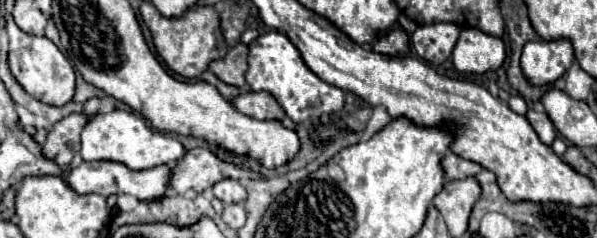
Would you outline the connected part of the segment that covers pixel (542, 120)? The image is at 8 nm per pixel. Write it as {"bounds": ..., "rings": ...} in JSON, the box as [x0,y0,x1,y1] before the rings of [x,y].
{"bounds":[527,110,555,144],"rings":[[[529,110],[527,114],[527,120],[531,122],[533,130],[537,132],[537,136],[545,142],[545,144],[551,144],[555,140],[555,128],[553,128],[553,122],[551,118],[545,114],[545,112],[535,112],[535,110]]]}

